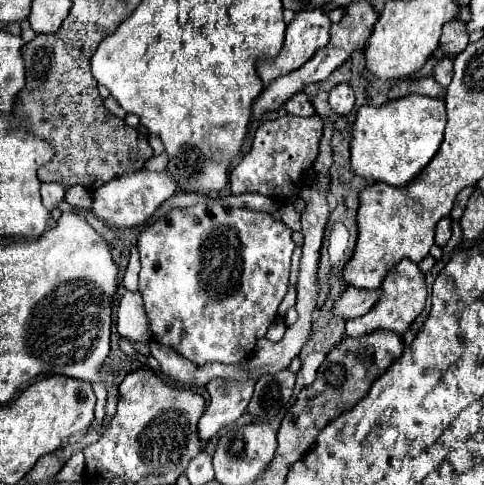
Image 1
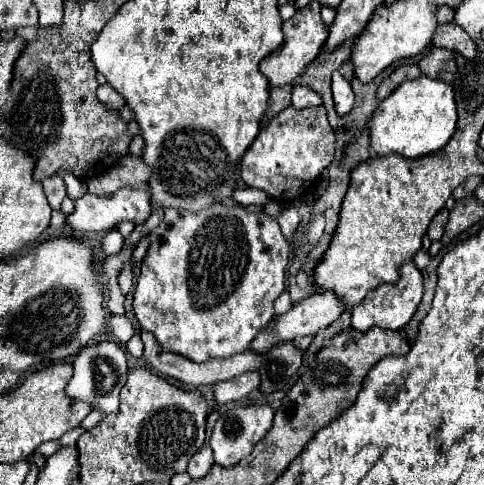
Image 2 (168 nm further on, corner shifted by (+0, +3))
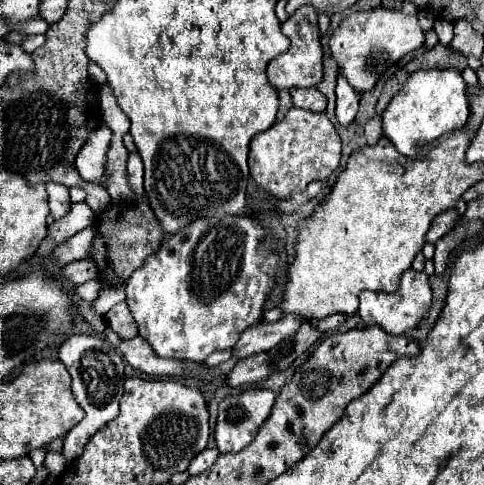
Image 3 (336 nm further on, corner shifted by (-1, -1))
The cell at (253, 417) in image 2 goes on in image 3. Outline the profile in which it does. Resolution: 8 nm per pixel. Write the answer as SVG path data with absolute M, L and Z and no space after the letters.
M243 390L239 394L231 394L219 402L219 416L215 424L215 440L219 452L239 452L243 450L257 434L259 426L263 420L271 414L275 402L275 392L273 390Z

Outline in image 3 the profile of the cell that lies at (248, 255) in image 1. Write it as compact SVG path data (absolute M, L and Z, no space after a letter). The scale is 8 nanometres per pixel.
M213 216L213 218L199 218L195 222L191 222L187 228L181 228L177 234L169 236L159 252L151 254L145 264L141 268L137 268L131 278L125 282L125 294L127 294L127 304L133 312L133 318L137 322L139 328L139 336L145 338L151 348L155 350L155 354L159 358L171 358L171 360L193 360L193 362L203 362L211 352L215 350L225 350L225 348L233 348L235 342L239 340L241 332L253 324L257 324L263 316L263 304L267 300L267 294L271 292L271 288L275 286L275 270L277 270L277 252L275 252L275 240L271 236L269 230L265 230L263 226L259 226L253 218L249 216Z

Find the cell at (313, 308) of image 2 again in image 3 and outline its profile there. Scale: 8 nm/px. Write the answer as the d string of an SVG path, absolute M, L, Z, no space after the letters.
M287 314L287 316L283 316L281 320L277 320L273 324L259 322L259 324L247 328L243 332L243 336L239 338L239 344L235 344L233 356L247 358L247 356L257 354L257 352L267 352L273 346L277 346L281 340L285 340L287 336L297 332L301 322L303 320L299 316Z

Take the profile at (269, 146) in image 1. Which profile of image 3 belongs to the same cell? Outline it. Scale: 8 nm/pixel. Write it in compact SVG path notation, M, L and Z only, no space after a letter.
M291 108L283 120L275 122L269 130L259 132L251 140L249 168L253 180L283 200L295 190L305 190L313 180L325 180L341 160L341 138L325 114Z

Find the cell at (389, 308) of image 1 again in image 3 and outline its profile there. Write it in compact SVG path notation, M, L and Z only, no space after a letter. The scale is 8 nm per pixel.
M409 268L401 276L397 292L391 292L391 294L387 294L387 292L369 292L369 290L359 292L359 316L363 318L363 322L367 326L377 324L389 334L409 334L429 314L431 298L433 298L433 292L431 292L431 284L429 284L427 274Z

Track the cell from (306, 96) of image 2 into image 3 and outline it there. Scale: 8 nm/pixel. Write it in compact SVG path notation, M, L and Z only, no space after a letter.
M293 88L291 90L293 106L311 110L311 112L325 112L325 96L317 88Z

